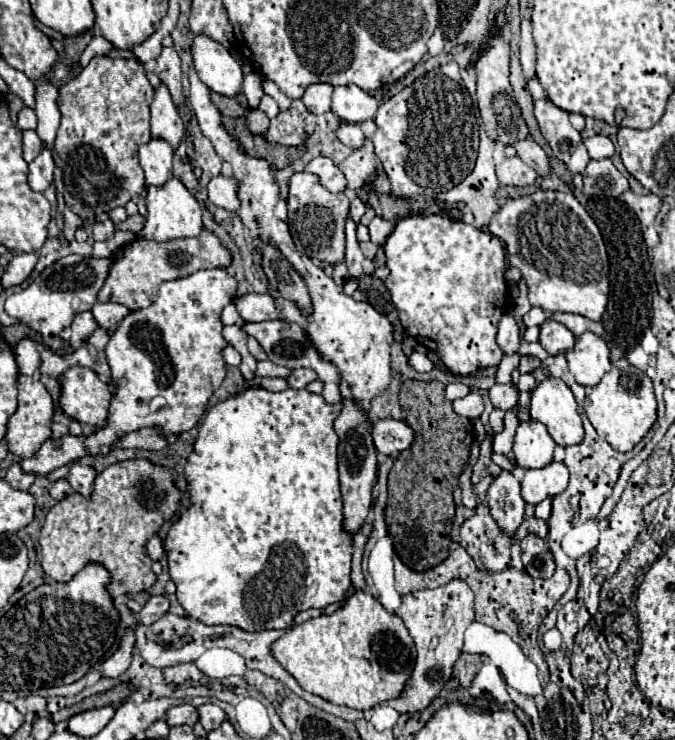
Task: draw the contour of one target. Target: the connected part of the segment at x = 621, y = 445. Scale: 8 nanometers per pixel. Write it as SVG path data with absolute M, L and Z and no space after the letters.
M612 368L598 386L586 394L584 410L598 436L604 438L614 450L630 452L656 422L656 400L652 392L652 380L638 368Z

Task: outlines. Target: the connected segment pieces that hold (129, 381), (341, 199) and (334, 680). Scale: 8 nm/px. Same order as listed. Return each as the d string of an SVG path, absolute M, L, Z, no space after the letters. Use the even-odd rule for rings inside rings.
M222 268L200 270L186 278L160 284L156 300L148 308L130 312L106 344L106 360L112 372L112 402L106 424L88 436L66 434L46 440L32 458L20 462L24 472L46 476L84 456L106 456L114 450L120 432L158 428L160 436L172 436L194 428L206 410L208 398L220 388L226 376L222 350L228 342L222 336L224 324L220 312L236 298L236 286L236 278ZM156 396L166 398L162 412L150 412L150 400Z
M298 172L288 182L288 226L296 250L326 264L344 260L344 224L350 210L350 200L344 192L326 190L316 174Z
M366 590L354 592L348 598L348 604L344 604L344 608L336 610L334 614L322 614L300 626L288 628L270 646L270 650L272 656L280 662L280 666L290 672L306 692L316 694L332 704L348 706L354 710L370 710L374 704L396 698L402 692L416 662L416 648L402 618L386 612L382 604L374 600L374 596Z

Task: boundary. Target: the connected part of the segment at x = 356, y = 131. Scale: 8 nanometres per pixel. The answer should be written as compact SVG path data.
M342 122L338 128L336 128L336 136L342 144L346 144L348 148L360 148L364 144L364 134L360 130L358 124L348 124L348 122Z

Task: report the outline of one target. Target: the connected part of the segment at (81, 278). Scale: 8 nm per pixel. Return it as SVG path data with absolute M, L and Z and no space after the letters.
M76 254L60 258L52 266L44 268L44 272L26 288L6 298L4 306L6 314L24 322L42 336L56 336L60 330L72 324L74 314L90 310L96 304L96 294L106 280L110 264L112 262L108 258L92 258Z

